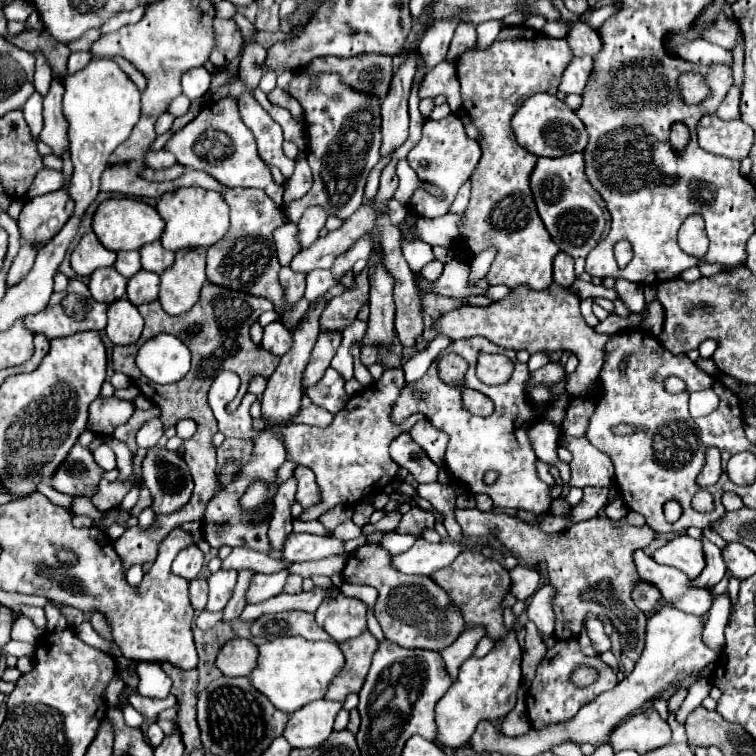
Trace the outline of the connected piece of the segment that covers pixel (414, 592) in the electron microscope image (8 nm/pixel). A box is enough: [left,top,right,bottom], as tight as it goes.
[345,545,465,651]

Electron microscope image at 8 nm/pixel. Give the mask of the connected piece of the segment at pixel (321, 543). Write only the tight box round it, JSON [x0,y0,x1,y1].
[283,533,343,563]

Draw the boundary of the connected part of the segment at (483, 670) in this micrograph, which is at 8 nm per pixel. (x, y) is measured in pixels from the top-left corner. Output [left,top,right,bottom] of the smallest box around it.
[435,631,521,747]

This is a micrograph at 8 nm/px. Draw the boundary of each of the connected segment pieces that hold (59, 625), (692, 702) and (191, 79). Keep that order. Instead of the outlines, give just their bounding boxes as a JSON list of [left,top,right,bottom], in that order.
[[45,605,67,631],[677,679,711,723],[181,67,211,101]]

